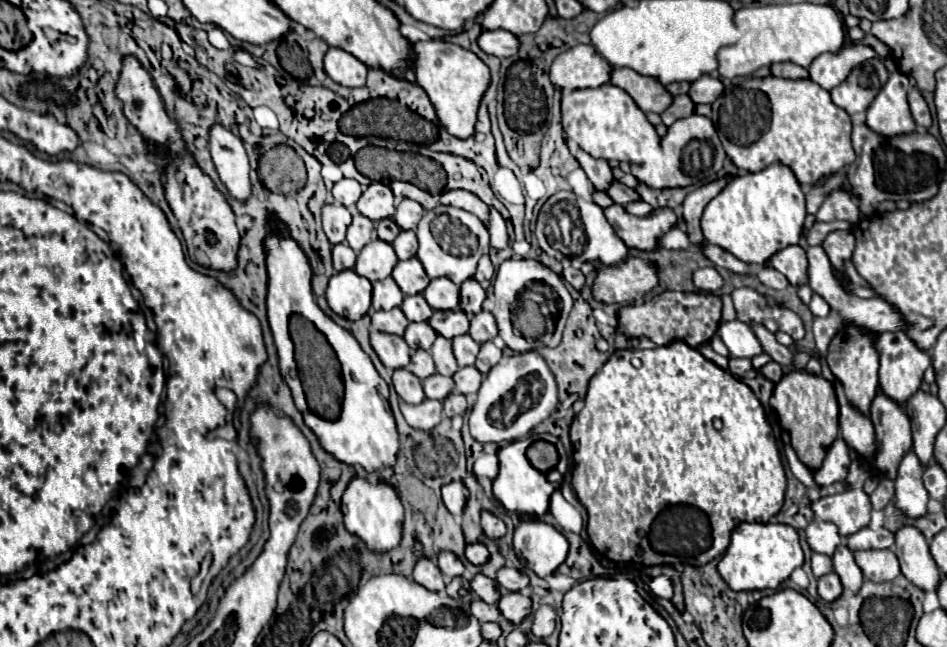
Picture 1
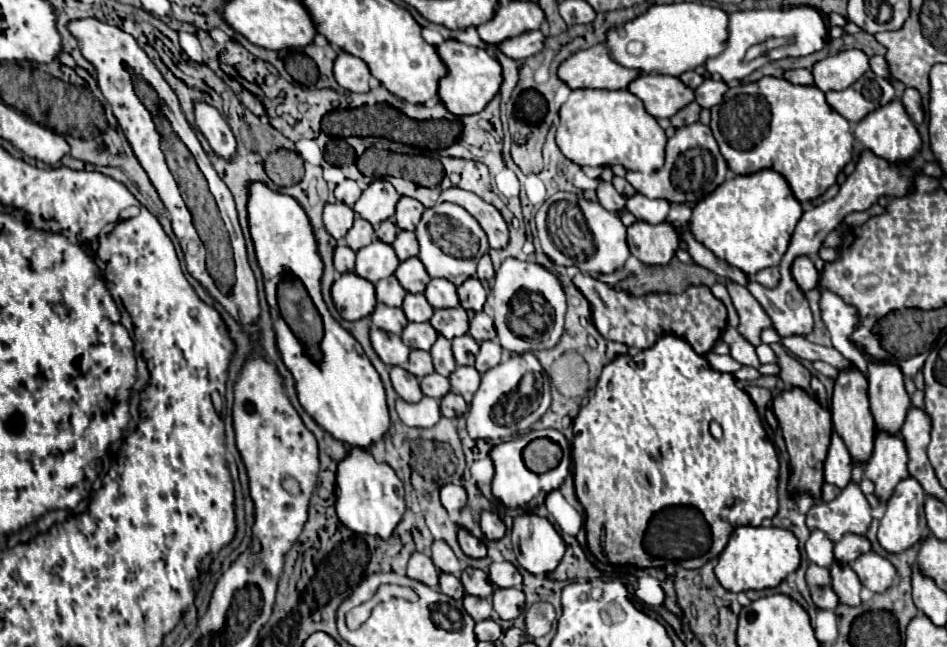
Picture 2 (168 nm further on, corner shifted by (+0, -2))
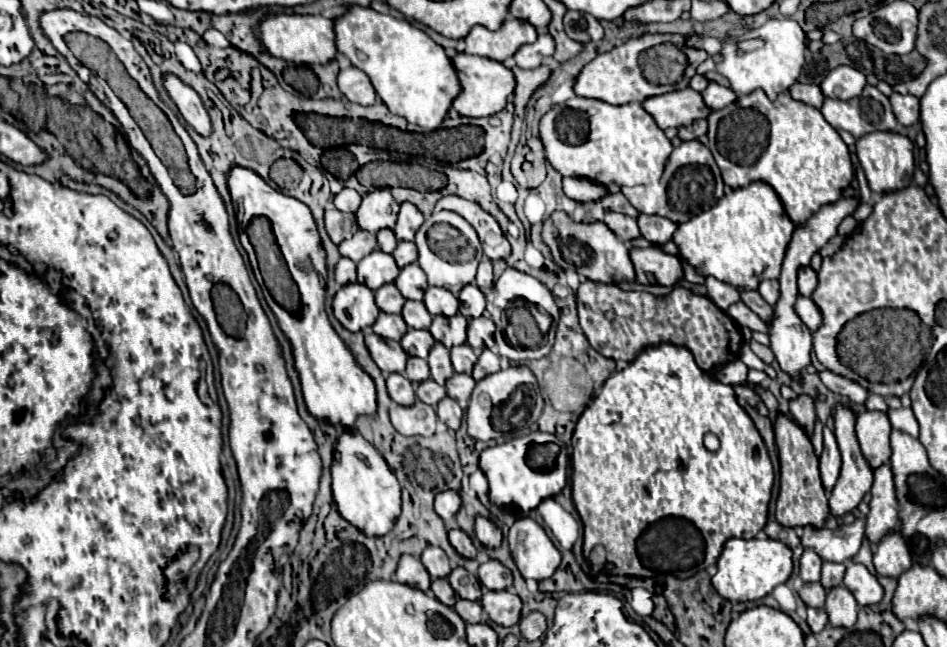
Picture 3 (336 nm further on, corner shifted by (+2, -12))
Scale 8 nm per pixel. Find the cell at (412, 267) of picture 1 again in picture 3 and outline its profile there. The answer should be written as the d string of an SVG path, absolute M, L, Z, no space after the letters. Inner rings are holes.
M410 263L404 269L400 269L400 275L396 277L394 283L406 299L414 299L414 301L422 301L426 289L428 289L426 273L422 273L418 263Z

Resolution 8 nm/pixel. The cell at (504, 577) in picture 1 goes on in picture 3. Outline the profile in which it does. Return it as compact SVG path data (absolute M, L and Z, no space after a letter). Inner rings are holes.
M488 561L488 563L480 565L478 575L480 575L482 587L486 587L486 589L506 591L512 587L512 573L500 561Z

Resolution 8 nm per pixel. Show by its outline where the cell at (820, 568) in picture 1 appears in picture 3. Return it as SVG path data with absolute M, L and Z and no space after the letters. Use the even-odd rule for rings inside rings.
M802 583L802 587L798 589L798 595L808 607L824 607L826 589L820 583Z

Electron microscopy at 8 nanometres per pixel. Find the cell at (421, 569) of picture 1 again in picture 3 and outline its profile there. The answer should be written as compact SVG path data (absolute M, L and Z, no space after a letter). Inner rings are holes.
M402 555L398 569L396 569L396 581L404 583L404 585L412 585L424 593L430 593L432 579L430 579L426 567L422 565L422 561L418 557Z

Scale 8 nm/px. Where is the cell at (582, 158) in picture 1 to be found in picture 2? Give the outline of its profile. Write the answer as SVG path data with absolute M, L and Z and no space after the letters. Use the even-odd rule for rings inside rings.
M598 181L598 201L604 209L612 211L612 213L620 213L622 209L626 209L626 199L612 187L612 183L604 183L604 181Z

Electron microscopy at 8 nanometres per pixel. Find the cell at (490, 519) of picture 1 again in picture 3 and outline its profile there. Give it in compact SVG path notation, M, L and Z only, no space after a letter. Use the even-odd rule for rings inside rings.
M476 517L476 539L486 547L498 547L502 543L502 531L486 517Z

